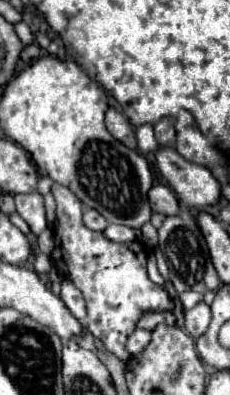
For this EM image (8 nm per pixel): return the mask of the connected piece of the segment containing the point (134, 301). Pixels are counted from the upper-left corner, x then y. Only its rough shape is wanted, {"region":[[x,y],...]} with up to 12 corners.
{"region":[[52,185],[64,275],[86,327],[122,361],[146,311],[172,309],[130,245],[84,227]]}

